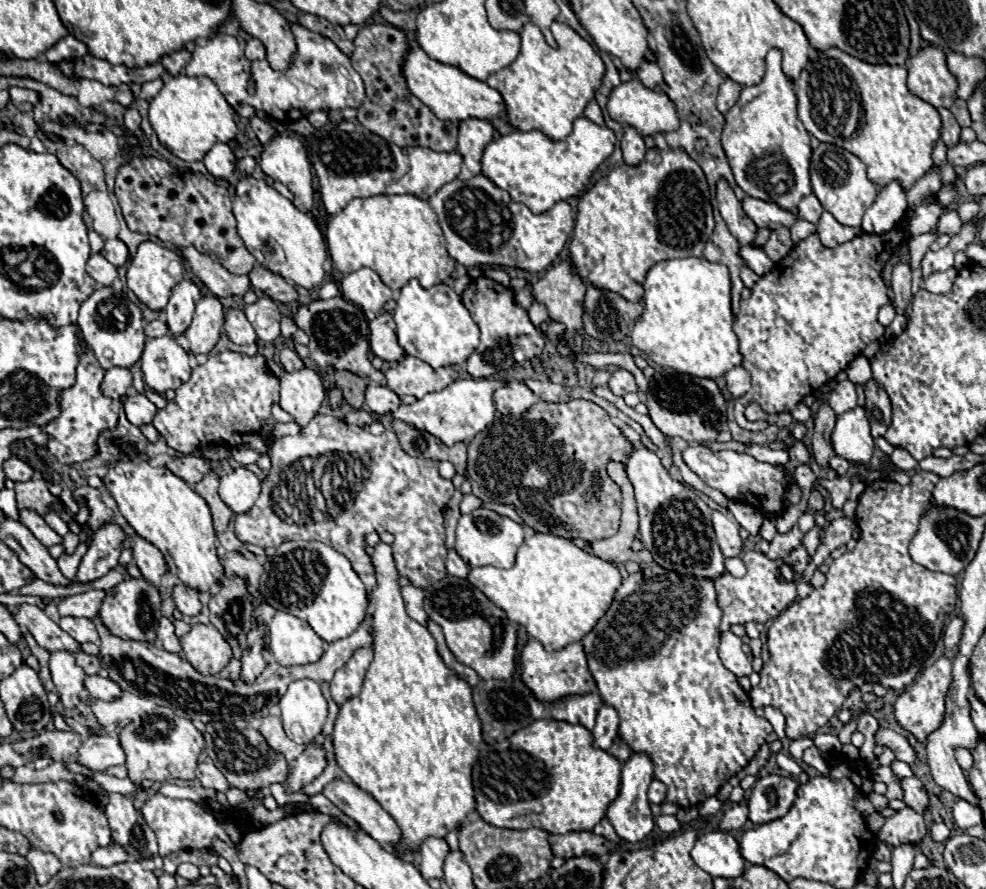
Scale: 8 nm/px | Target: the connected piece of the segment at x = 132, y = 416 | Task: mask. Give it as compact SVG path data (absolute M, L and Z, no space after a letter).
M136 393L134 397L128 397L124 401L124 411L126 411L126 417L132 425L146 425L146 423L152 423L154 415L156 415L156 405L146 397L146 395L140 395Z

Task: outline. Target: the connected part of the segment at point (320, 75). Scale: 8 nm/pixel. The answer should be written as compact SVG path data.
M292 23L292 33L298 51L286 71L274 71L266 61L252 61L252 79L256 83L252 107L282 121L296 121L312 111L360 107L364 101L364 83L352 69L350 59L328 37L322 37L300 23Z

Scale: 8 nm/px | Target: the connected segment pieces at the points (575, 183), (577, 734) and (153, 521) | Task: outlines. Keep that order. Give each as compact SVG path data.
M586 117L576 119L574 131L564 141L552 141L540 131L528 131L528 133L512 131L486 145L486 149L482 151L482 175L488 177L496 187L508 191L512 201L524 203L532 213L544 213L558 201L578 197L586 189L588 179L596 171L596 167L612 155L614 143L616 143L616 137L608 127L598 127Z
M538 719L516 731L506 741L508 751L504 755L488 755L488 747L484 747L472 769L476 809L486 823L520 831L536 827L556 835L570 831L592 831L594 825L604 819L608 803L612 803L620 791L622 765L606 751L592 747L592 733L586 727L556 719Z
M118 461L116 467L110 467L104 483L116 499L122 517L142 539L162 551L168 573L176 575L198 593L210 591L224 577L224 567L216 553L216 533L210 509L180 477L172 475L166 467L152 469L148 463Z

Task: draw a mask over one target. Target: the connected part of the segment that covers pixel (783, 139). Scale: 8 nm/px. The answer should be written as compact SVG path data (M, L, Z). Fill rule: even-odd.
M770 49L768 55L764 57L766 73L760 83L748 85L742 89L738 101L730 107L730 111L724 115L724 151L728 157L728 163L734 171L738 187L756 199L764 201L774 201L784 209L796 209L800 199L804 195L812 193L810 181L810 160L812 149L810 146L810 135L804 129L802 121L798 119L798 99L794 93L794 83L792 79L782 71L782 51L780 49Z

